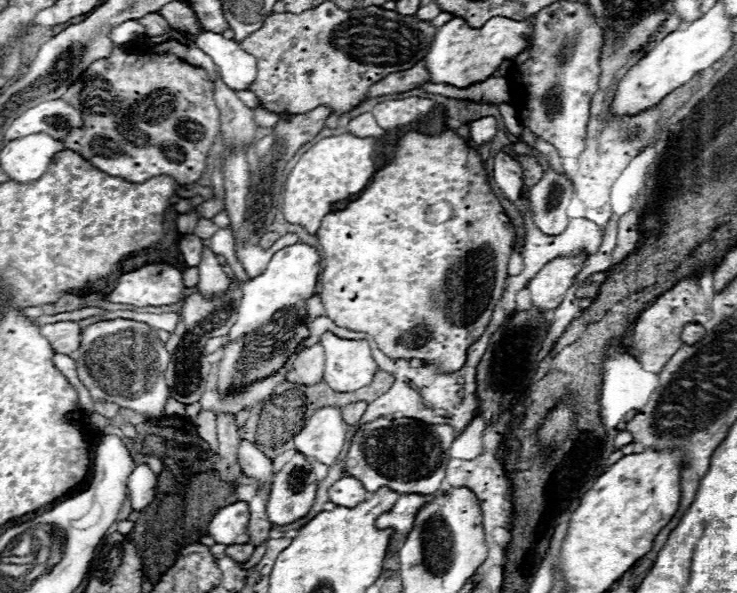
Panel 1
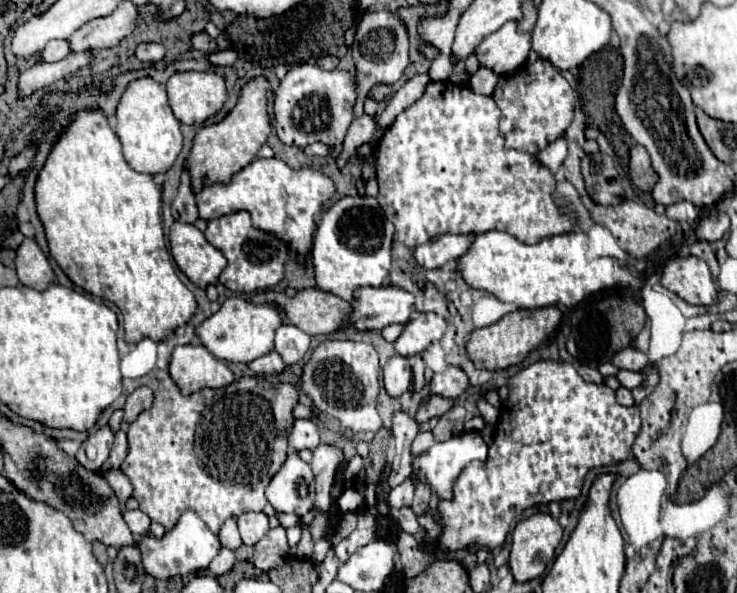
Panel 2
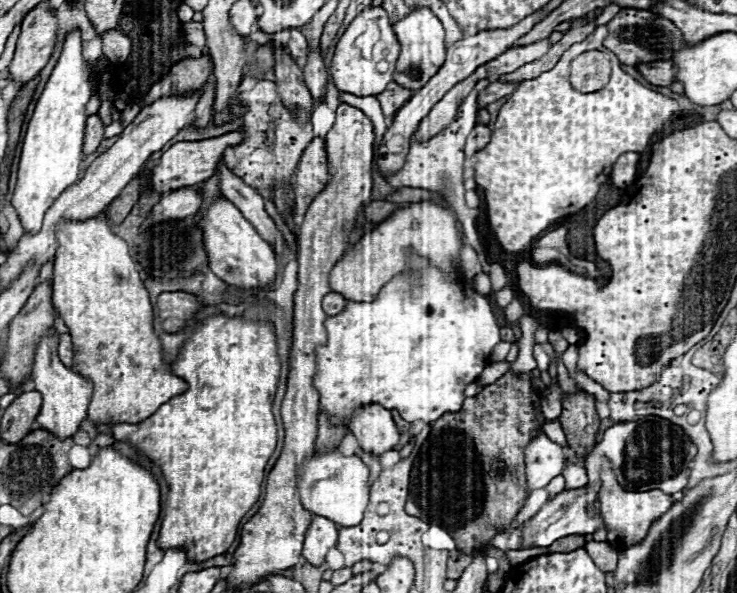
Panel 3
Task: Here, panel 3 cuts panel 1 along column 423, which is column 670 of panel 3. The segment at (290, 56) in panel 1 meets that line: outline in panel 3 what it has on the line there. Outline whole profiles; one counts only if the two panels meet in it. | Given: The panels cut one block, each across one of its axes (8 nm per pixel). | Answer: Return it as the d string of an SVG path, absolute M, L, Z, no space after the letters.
M622 8L606 26L608 38L604 40L604 46L612 50L618 56L618 60L626 66L638 66L640 62L666 62L684 44L680 30L668 18L654 14L650 10Z

